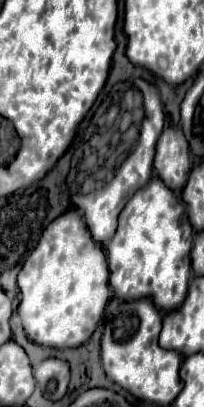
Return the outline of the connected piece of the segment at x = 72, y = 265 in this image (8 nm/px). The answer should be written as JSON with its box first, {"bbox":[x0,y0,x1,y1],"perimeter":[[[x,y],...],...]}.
{"bbox":[18,209,112,349],"perimeter":[[[72,209],[62,213],[46,231],[42,231],[38,245],[18,273],[18,287],[18,315],[26,335],[34,343],[66,349],[78,347],[90,339],[112,291],[106,255],[102,247],[90,239],[90,231],[86,231],[86,223],[82,223],[78,211]]]}

